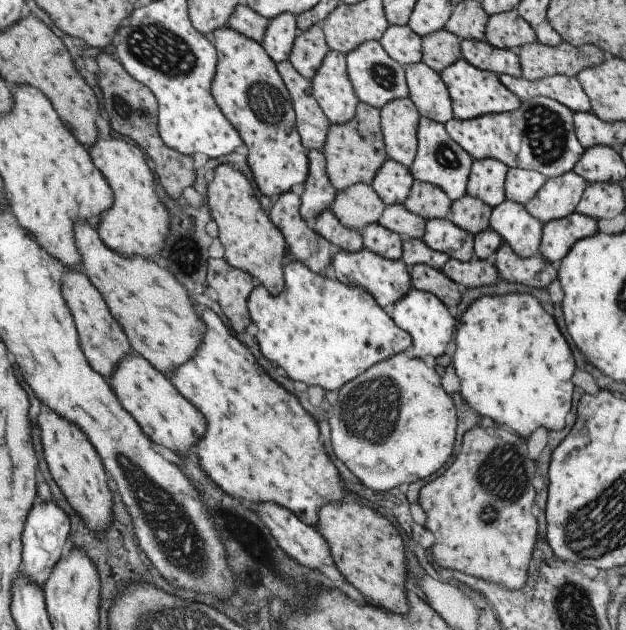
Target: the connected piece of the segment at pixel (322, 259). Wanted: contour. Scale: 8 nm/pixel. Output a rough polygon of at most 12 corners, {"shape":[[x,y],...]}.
{"shape":[[285,192],[269,213],[286,260],[325,275],[339,247],[307,225],[301,200]]}

